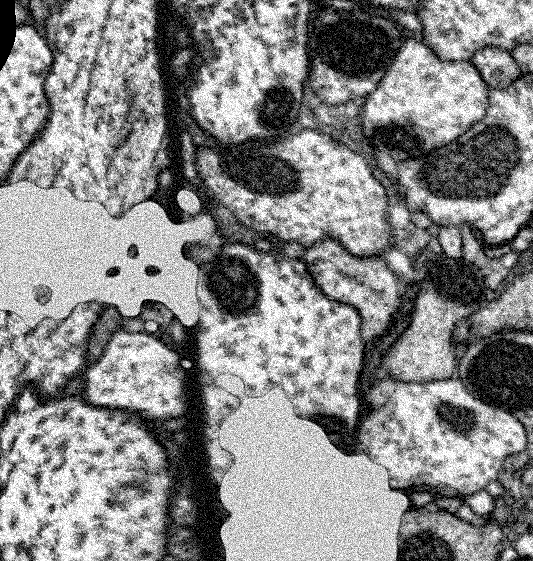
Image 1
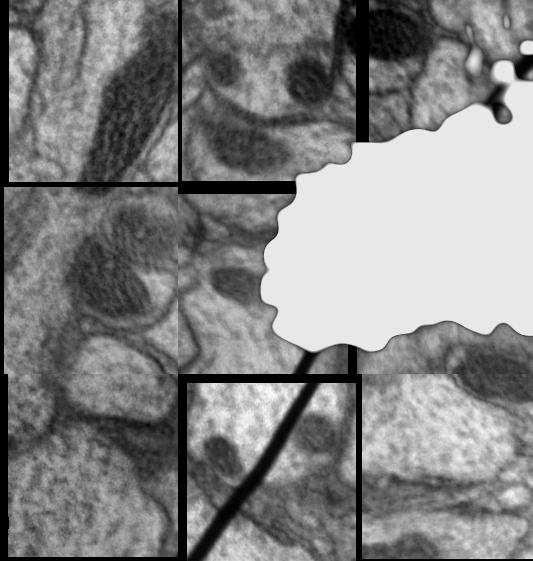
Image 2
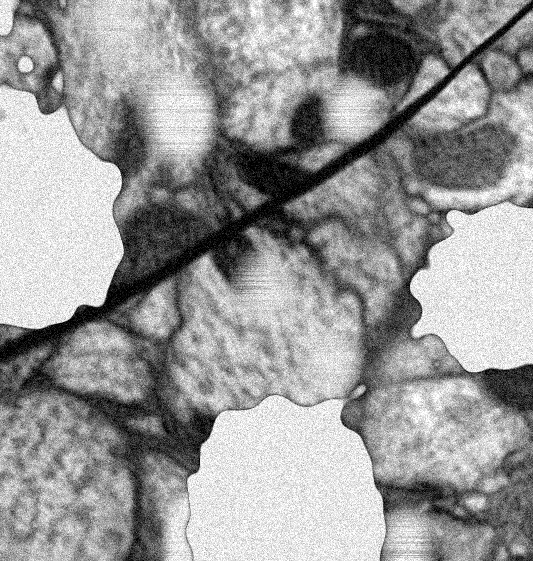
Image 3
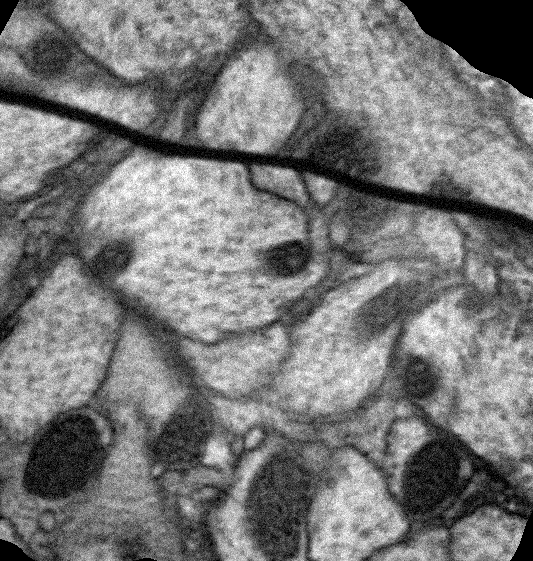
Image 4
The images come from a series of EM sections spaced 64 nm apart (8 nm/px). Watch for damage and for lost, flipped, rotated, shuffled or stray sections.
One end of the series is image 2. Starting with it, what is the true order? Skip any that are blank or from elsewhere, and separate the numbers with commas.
2, 4, 3, 1

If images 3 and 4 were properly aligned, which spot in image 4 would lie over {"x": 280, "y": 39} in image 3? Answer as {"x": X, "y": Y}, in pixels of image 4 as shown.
{"x": 497, "y": 390}

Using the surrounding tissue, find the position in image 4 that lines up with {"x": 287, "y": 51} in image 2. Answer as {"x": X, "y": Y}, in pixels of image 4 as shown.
{"x": 456, "y": 374}

